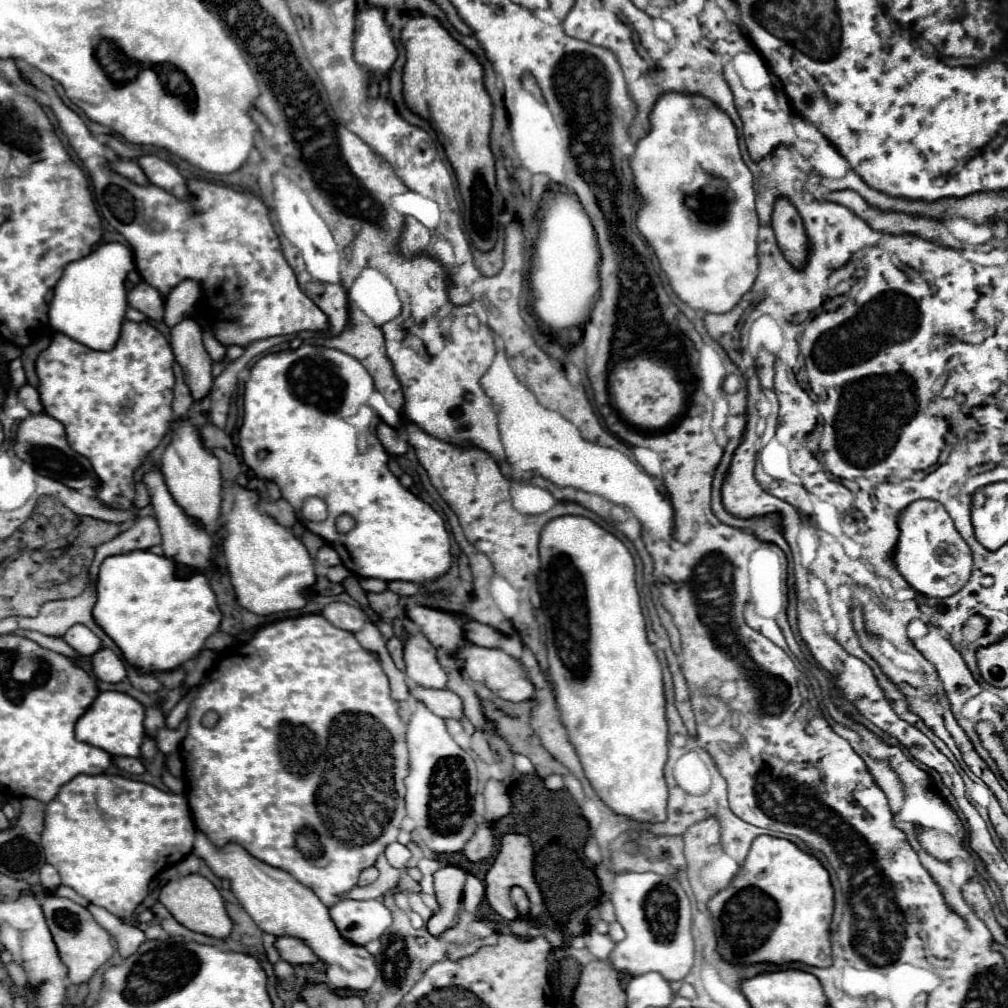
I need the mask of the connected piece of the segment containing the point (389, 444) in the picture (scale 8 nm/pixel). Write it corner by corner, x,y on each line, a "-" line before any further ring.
379,423
379,425
377,425
377,437
379,437
379,441
381,441
381,445
385,447
387,453
397,455
397,453
405,453
405,451
407,451
407,443
405,443
405,441
399,437
399,433
397,433
393,427
389,427
387,423

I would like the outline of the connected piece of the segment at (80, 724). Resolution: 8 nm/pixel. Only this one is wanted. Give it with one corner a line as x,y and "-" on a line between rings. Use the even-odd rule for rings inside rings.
103,691
97,695
91,707
79,717
75,725
75,737
83,743
107,751
113,757
139,757
139,747
145,739
143,719
145,719
145,707
137,699
117,691

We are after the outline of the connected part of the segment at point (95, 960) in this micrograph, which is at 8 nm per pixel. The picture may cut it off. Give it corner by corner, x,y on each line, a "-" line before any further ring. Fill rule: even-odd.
63,897
41,899
41,909
45,913
47,927
53,935
55,945
57,945
59,957
65,963
65,967
69,969
69,973
67,973
69,981
71,983
89,981
89,977
103,963
107,963
107,959
115,953
115,947
111,943
111,935
95,921
95,917
91,917
91,913
85,907
73,903
71,899
63,899

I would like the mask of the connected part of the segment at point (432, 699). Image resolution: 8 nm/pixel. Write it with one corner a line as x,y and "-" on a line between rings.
411,687
409,689
411,697
425,703
429,711
433,711
439,717
451,717
451,719
461,719
463,717
463,707
461,699
447,691
447,689
427,689
427,687

